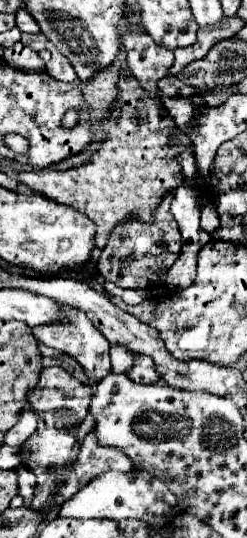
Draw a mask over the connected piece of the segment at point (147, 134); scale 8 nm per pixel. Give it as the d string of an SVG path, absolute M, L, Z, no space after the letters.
M120 74L118 98L110 112L98 120L96 128L108 138L100 142L100 150L92 152L86 164L68 170L22 170L16 172L16 178L46 198L86 214L96 224L96 248L104 248L114 224L130 216L146 222L152 220L152 210L160 204L162 196L182 184L182 168L176 154L190 144L190 138L176 130L160 102L146 94L130 74Z

